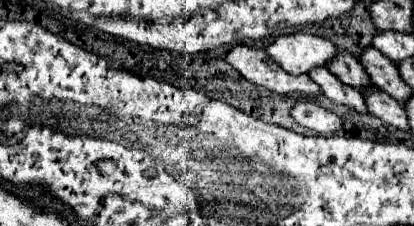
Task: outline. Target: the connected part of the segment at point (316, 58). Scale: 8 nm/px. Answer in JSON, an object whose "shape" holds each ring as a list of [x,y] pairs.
{"shape":[[[304,31],[280,35],[266,51],[290,75],[302,75],[316,67],[326,67],[338,55],[336,45],[328,39]]]}

